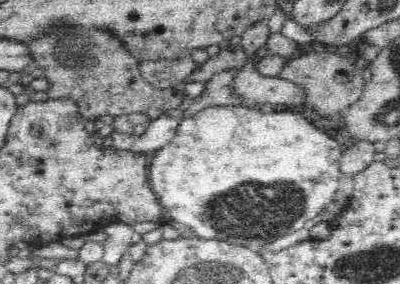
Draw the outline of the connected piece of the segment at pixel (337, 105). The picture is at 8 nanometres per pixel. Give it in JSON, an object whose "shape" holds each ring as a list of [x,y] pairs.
{"shape":[[[333,52],[301,54],[292,58],[282,69],[279,78],[294,82],[308,91],[308,103],[312,105],[313,116],[345,113],[362,95],[365,79],[361,72],[361,61],[357,53],[339,57]]]}

